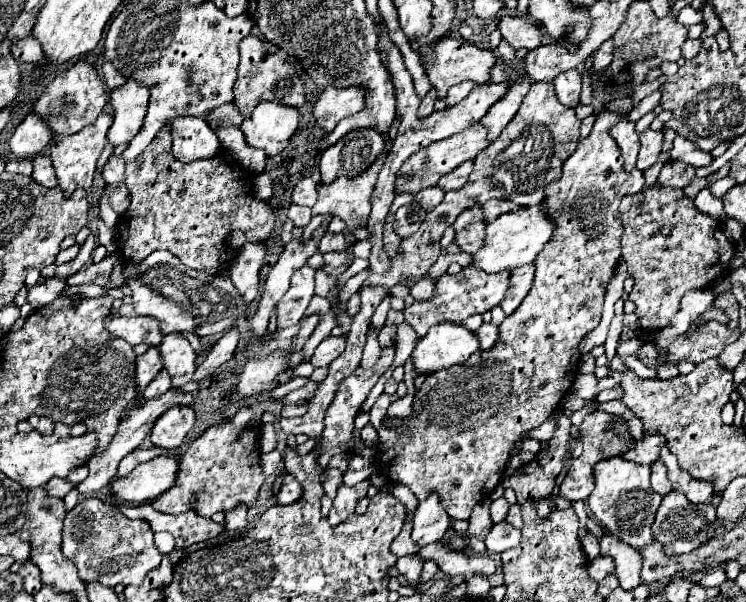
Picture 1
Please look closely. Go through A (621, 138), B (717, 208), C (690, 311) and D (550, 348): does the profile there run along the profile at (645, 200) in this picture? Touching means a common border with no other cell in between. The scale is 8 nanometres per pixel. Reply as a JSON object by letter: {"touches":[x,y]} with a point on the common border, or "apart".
{"A":"apart","B":{"touches":[707,214]},"C":{"touches":[679,303]},"D":{"touches":[622,224]}}

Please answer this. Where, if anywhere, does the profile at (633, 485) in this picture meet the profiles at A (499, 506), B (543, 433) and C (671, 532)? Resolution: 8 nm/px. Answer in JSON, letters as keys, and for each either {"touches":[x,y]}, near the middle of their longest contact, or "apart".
{"A":"apart","B":"apart","C":{"touches":[654,519]}}

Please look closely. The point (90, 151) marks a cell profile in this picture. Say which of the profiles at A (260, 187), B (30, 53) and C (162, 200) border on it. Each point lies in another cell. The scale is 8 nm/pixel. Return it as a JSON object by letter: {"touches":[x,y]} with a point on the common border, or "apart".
{"A":"apart","B":"apart","C":"apart"}

